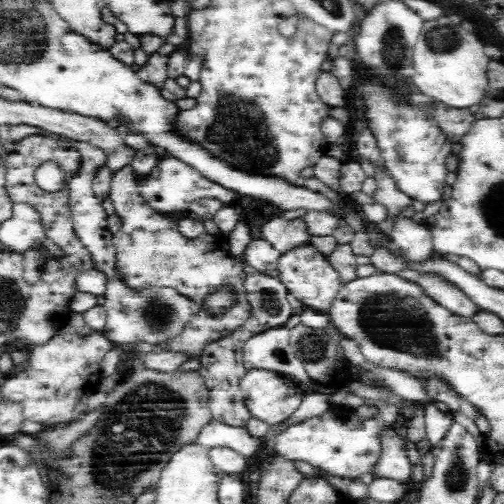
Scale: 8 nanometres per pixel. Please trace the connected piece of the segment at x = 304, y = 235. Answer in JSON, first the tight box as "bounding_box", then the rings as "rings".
{"bounding_box":[262,216,310,254],"rings":[[[284,216],[272,218],[262,226],[262,240],[270,242],[278,252],[286,254],[294,248],[300,248],[304,244],[310,244],[310,232],[304,222],[304,218],[298,218],[294,222],[284,220]]]}

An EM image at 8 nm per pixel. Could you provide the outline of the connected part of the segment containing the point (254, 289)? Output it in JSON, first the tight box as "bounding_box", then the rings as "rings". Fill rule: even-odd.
{"bounding_box":[244,274,292,336],"rings":[[[254,274],[244,280],[248,300],[252,306],[252,316],[246,322],[250,332],[256,336],[262,330],[280,328],[286,326],[286,322],[292,318],[292,308],[288,304],[288,288],[282,284],[282,280]]]}

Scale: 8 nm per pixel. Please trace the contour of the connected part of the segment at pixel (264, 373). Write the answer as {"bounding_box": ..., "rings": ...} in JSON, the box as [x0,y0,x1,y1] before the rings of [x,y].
{"bounding_box":[240,370,308,426],"rings":[[[250,370],[240,382],[240,390],[250,416],[270,426],[276,426],[286,418],[290,418],[302,406],[304,394],[308,394],[308,388],[300,384],[296,378],[286,376],[284,372],[270,372],[270,370]]]}

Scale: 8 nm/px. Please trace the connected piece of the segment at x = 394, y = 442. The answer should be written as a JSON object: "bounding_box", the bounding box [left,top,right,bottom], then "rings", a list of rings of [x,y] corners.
{"bounding_box":[374,430,412,484],"rings":[[[392,430],[382,432],[382,456],[374,468],[376,478],[390,478],[400,484],[412,482],[412,464],[408,460],[406,444]]]}

